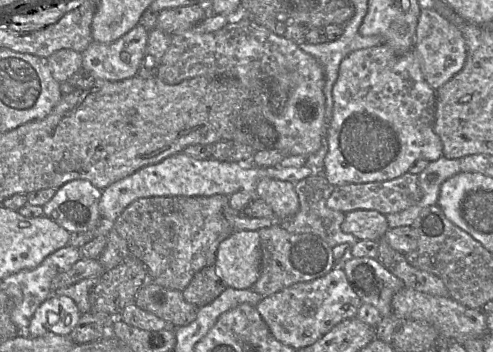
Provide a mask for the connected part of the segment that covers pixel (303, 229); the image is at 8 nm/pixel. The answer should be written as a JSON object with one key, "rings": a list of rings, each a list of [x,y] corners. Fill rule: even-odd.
{"rings":[[[321,172],[314,174],[294,183],[294,189],[299,199],[298,212],[286,219],[277,220],[280,225],[290,233],[306,233],[313,234],[325,241],[331,248],[338,244],[348,244],[349,247],[359,240],[351,234],[342,231],[341,224],[345,218],[345,213],[332,210],[327,207],[326,202],[334,190],[332,184],[326,179]]]}

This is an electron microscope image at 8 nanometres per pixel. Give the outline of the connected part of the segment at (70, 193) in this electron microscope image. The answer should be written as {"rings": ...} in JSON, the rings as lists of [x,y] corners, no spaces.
{"rings":[[[87,180],[70,181],[43,206],[44,216],[70,233],[91,231],[101,221],[101,194],[102,190]]]}

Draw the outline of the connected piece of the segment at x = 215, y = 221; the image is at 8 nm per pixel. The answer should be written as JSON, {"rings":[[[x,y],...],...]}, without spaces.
{"rings":[[[218,194],[213,196],[159,196],[145,197],[133,201],[129,204],[113,223],[113,228],[126,241],[131,257],[140,260],[147,268],[148,281],[167,289],[183,291],[192,278],[205,267],[213,266],[216,260],[216,254],[219,244],[229,237],[233,232],[231,225],[231,207],[229,205],[229,196]]]}

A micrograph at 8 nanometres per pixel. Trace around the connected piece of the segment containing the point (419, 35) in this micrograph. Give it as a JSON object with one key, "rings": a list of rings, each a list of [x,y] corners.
{"rings":[[[431,8],[421,9],[415,33],[414,51],[425,80],[435,91],[462,69],[467,57],[462,33],[454,24]]]}

